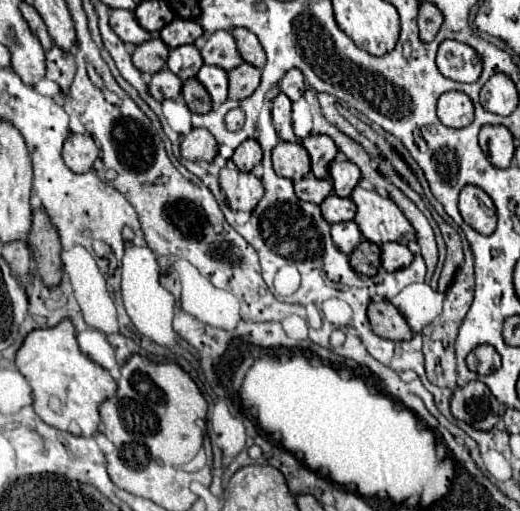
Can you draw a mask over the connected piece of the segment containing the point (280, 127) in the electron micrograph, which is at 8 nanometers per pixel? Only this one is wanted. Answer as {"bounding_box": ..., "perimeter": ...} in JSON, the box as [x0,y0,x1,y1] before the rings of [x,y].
{"bounding_box":[271,92,297,142],"perimeter":[[[279,92],[271,102],[271,110],[273,110],[273,126],[277,134],[285,142],[297,142],[297,136],[293,134],[293,124],[291,124],[291,100],[283,92]]]}

